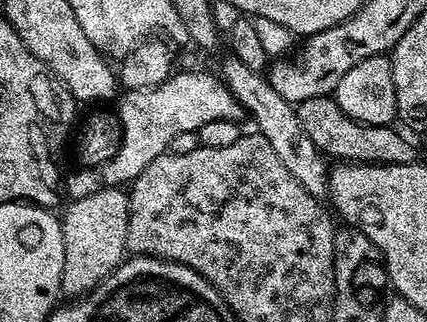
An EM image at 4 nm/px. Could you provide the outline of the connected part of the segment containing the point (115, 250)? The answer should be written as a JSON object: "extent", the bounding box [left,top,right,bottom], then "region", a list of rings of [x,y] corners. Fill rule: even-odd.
{"extent":[60,187,129,299],"region":[[[121,187],[104,189],[95,191],[95,195],[83,195],[83,199],[72,199],[68,204],[64,206],[65,213],[60,214],[63,231],[61,291],[66,298],[80,299],[126,260],[129,195]]]}

